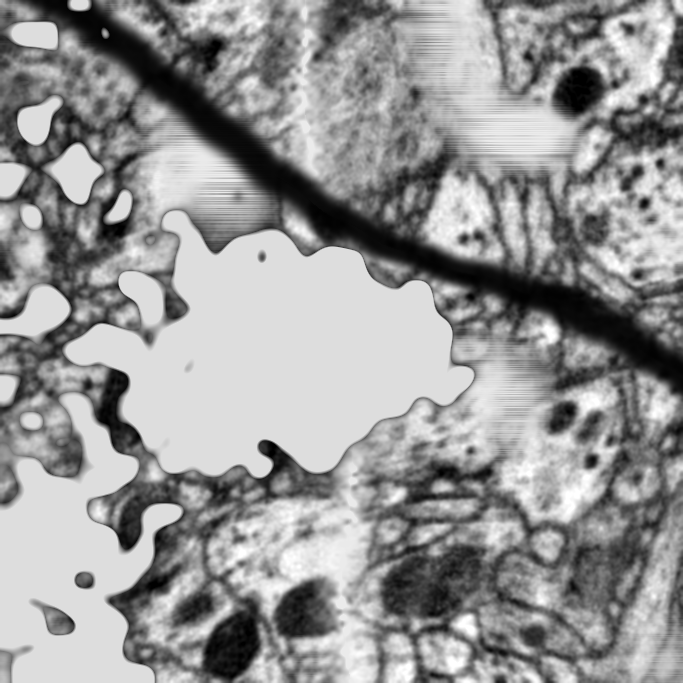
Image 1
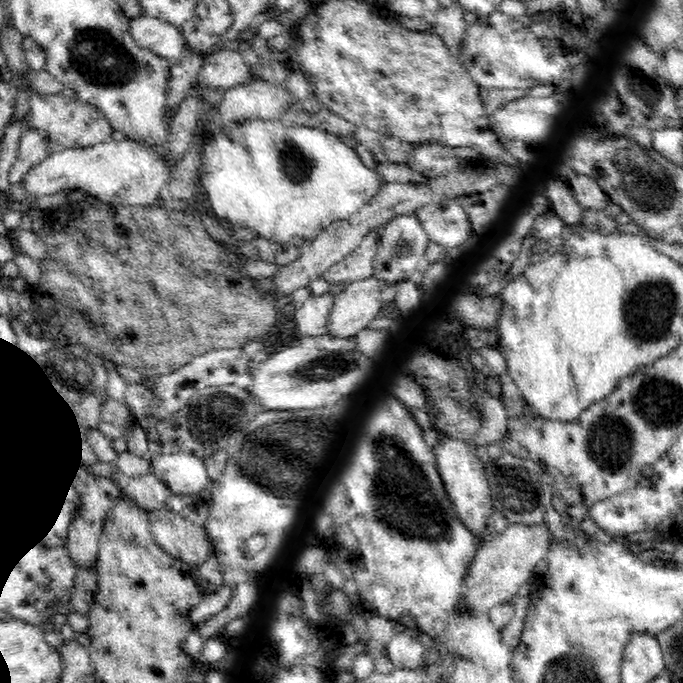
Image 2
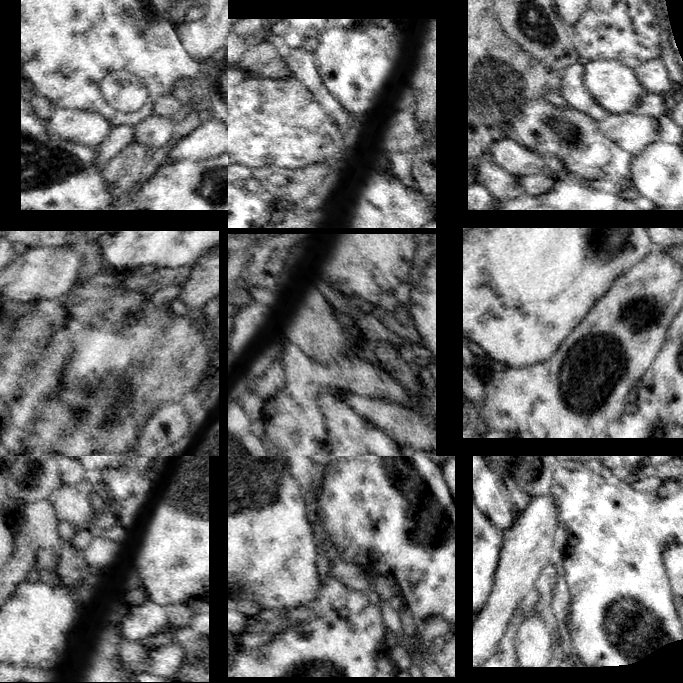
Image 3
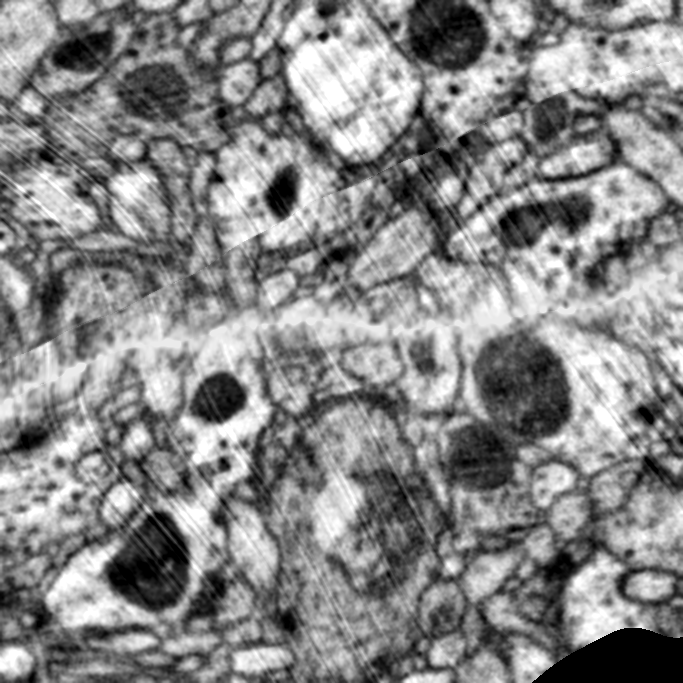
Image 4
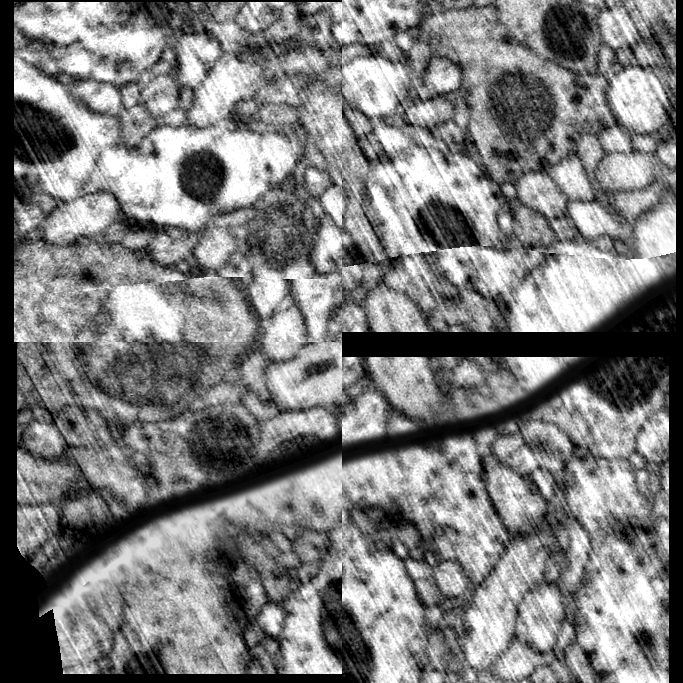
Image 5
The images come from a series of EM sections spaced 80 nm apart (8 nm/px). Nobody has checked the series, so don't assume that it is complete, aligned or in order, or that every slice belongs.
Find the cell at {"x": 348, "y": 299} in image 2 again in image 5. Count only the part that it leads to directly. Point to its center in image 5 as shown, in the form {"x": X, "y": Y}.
{"x": 284, "y": 335}

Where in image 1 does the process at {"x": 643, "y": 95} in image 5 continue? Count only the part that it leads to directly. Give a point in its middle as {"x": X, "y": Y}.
{"x": 442, "y": 653}

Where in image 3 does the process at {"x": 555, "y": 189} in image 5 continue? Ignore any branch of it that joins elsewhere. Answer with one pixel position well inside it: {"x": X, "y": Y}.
{"x": 518, "y": 159}

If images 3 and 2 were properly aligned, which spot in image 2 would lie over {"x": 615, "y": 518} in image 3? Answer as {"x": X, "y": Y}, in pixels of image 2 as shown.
{"x": 594, "y": 579}

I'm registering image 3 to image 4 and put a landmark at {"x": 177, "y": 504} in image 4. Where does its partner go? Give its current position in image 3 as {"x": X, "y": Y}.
{"x": 100, "y": 175}

